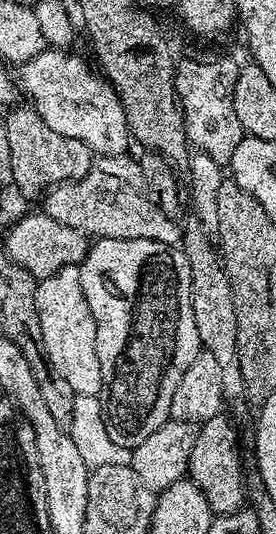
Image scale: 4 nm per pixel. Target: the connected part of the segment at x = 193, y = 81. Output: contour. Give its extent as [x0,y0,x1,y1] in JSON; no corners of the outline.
[176,57,246,167]

